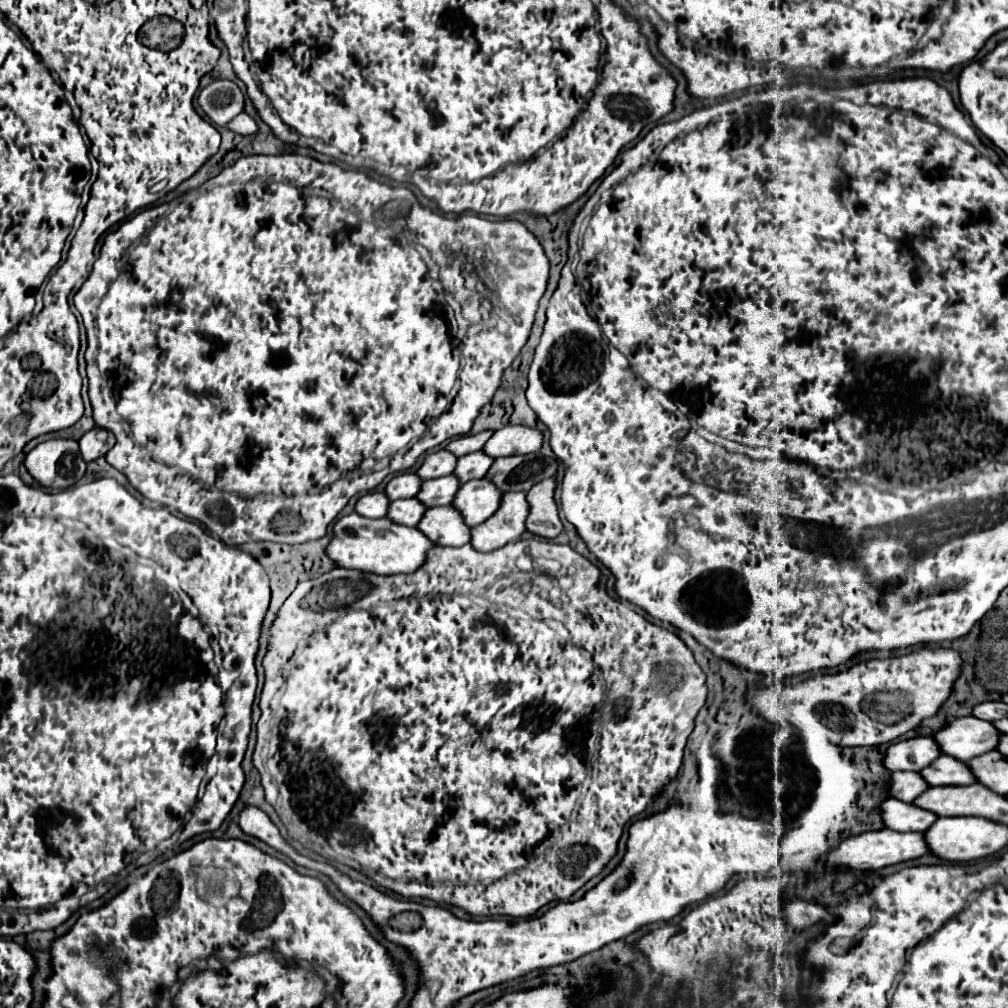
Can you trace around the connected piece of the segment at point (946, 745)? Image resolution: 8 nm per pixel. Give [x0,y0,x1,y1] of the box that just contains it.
[934,716,1000,762]

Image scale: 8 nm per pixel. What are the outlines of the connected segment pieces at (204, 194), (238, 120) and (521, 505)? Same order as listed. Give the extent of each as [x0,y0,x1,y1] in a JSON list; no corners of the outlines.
[[74,154,550,546],[228,112,258,134],[472,492,528,552]]

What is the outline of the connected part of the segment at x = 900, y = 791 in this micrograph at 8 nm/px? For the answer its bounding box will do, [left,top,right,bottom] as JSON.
[890,772,928,802]

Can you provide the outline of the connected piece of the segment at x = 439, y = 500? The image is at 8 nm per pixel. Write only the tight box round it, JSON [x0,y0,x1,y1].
[418,474,462,508]

